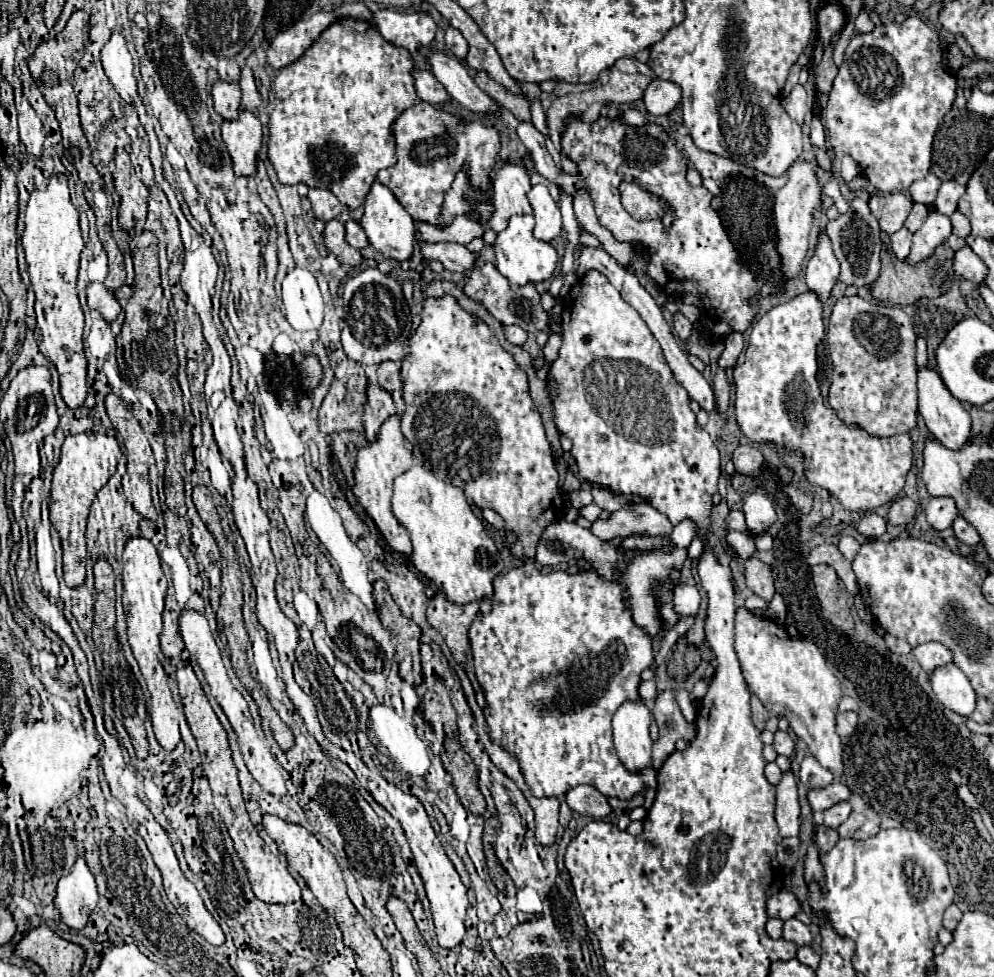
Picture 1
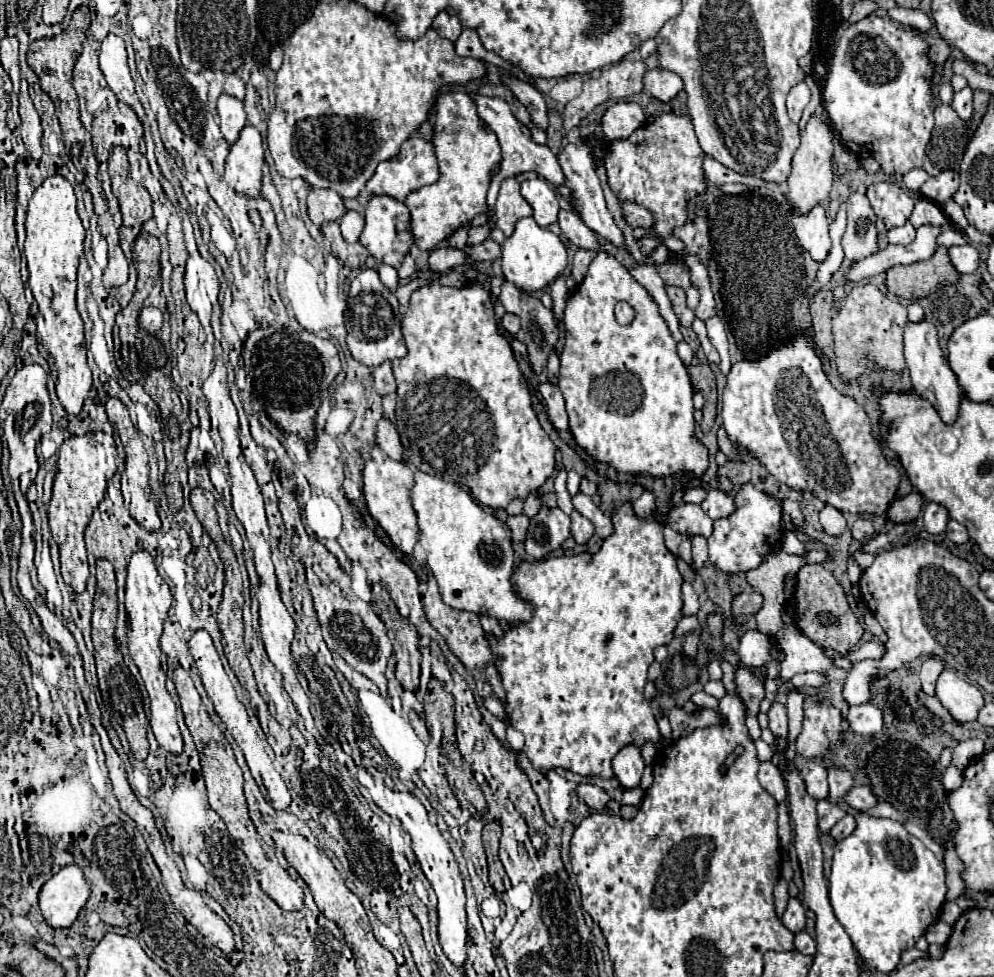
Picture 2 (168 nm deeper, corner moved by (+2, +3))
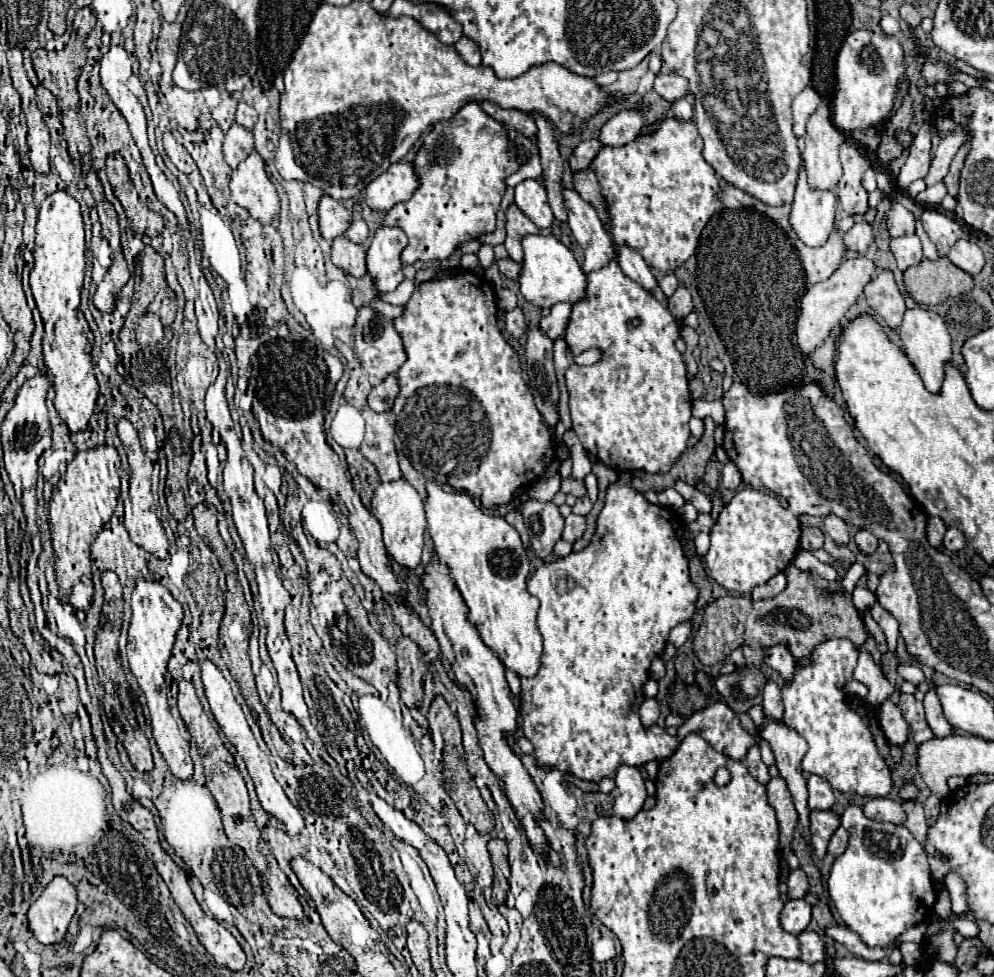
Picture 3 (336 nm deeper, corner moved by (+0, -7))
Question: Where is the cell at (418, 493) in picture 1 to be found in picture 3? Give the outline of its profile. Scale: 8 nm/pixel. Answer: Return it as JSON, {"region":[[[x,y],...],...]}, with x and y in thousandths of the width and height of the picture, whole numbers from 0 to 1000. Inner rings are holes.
{"region":[[[437,493],[429,495],[431,510],[427,514],[431,545],[437,555],[437,565],[441,573],[453,583],[453,592],[461,602],[469,622],[471,633],[483,647],[487,659],[501,669],[509,684],[517,686],[521,692],[539,692],[543,686],[543,671],[545,671],[545,653],[539,643],[539,628],[543,622],[541,612],[529,606],[529,590],[533,585],[529,561],[523,555],[521,545],[503,528],[491,528],[483,520],[477,518],[475,510],[467,504],[447,504]]]}

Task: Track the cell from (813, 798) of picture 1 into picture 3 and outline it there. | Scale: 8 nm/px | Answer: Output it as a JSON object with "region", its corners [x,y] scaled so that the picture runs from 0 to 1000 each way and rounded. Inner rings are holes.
{"region":[[[875,817],[869,823],[869,835],[875,839],[887,839],[887,841],[897,841],[897,843],[907,843],[911,833],[907,829],[905,821],[899,821],[895,817]]]}

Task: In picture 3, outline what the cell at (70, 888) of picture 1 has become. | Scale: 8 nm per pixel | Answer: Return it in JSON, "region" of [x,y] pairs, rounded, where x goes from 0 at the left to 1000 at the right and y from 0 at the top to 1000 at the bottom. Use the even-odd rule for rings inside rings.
{"region":[[[56,897],[28,931],[28,946],[36,962],[56,966],[66,960],[68,946],[76,936],[78,913],[64,897]]]}

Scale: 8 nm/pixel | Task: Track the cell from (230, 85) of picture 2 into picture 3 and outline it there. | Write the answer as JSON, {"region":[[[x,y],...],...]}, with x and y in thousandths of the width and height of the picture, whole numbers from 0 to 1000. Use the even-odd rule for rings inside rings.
{"region":[[[245,102],[239,104],[239,111],[237,111],[237,125],[239,127],[243,127],[249,133],[254,133],[256,131],[256,125],[258,125],[258,119],[260,117],[258,117],[258,113],[252,106],[247,106]]]}

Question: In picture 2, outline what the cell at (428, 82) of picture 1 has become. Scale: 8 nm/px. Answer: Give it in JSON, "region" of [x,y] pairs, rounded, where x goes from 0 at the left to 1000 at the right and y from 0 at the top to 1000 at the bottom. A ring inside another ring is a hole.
{"region":[[[467,92],[447,94],[439,102],[437,156],[443,170],[443,182],[437,188],[414,194],[406,209],[412,215],[412,233],[416,250],[423,256],[437,256],[439,250],[453,244],[461,233],[473,227],[479,219],[489,219],[489,197],[495,184],[495,174],[503,168],[503,147],[481,119],[479,106]]]}

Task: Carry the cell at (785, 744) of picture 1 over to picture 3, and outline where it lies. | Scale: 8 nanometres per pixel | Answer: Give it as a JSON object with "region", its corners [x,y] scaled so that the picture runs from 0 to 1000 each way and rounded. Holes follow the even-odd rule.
{"region":[[[771,698],[767,725],[769,725],[771,733],[777,733],[777,737],[787,737],[789,721],[787,721],[787,712],[785,712],[785,706],[783,706],[781,698]]]}

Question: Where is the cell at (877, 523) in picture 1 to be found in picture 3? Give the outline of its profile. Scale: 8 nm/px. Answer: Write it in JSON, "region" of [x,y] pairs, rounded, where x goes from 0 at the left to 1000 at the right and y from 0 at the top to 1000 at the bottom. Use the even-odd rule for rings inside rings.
{"region":[[[865,542],[865,545],[861,547],[861,559],[863,559],[865,565],[877,567],[877,565],[881,565],[881,561],[883,561],[883,551],[881,551],[877,545],[873,545],[873,542]]]}

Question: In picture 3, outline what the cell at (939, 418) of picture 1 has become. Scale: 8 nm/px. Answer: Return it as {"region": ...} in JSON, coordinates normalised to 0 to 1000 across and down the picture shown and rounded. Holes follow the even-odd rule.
{"region":[[[930,315],[911,317],[907,334],[905,334],[905,348],[909,350],[911,364],[918,368],[918,373],[924,379],[926,387],[930,389],[930,395],[934,397],[934,401],[946,401],[948,391],[950,391],[952,373],[958,371],[956,344],[954,344],[954,338],[952,338],[948,325],[942,319],[930,317]]]}

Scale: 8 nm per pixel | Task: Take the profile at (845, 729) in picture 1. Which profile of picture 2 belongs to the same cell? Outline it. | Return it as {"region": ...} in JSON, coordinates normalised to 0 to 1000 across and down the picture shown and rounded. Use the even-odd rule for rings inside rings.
{"region":[[[871,719],[871,721],[865,721],[865,723],[857,723],[855,729],[853,729],[853,739],[855,739],[855,745],[857,749],[861,751],[881,751],[887,747],[887,727],[877,721],[877,719]]]}

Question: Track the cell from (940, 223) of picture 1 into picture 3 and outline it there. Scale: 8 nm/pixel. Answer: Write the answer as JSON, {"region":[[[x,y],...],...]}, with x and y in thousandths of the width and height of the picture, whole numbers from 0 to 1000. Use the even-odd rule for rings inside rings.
{"region":[[[861,262],[851,266],[833,287],[819,292],[811,289],[811,301],[807,305],[805,323],[801,330],[801,350],[809,362],[817,362],[819,356],[825,354],[827,348],[833,344],[833,340],[849,328],[851,317],[867,301],[869,293],[877,287],[879,278],[881,278],[881,270],[877,266],[873,266],[871,262]]]}

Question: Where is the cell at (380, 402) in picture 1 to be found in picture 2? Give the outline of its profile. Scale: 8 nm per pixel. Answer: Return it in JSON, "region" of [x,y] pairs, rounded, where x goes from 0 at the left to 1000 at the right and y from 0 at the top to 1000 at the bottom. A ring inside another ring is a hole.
{"region":[[[388,428],[380,432],[380,446],[378,446],[378,452],[380,452],[380,456],[382,456],[394,471],[410,473],[408,467],[406,467],[406,463],[404,463],[404,454],[402,454],[400,442],[398,442],[396,434],[390,432]]]}

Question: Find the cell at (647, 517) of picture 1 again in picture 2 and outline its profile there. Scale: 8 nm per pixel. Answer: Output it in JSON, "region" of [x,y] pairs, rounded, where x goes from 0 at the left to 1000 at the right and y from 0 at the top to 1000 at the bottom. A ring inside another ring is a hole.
{"region":[[[575,522],[573,532],[575,532],[573,545],[575,545],[575,551],[579,553],[579,557],[588,557],[588,555],[592,555],[592,551],[598,547],[598,538],[596,538],[586,526],[581,526],[579,522]]]}

